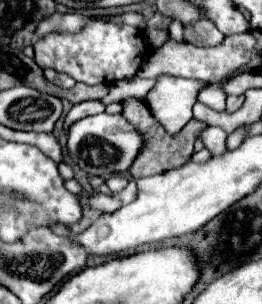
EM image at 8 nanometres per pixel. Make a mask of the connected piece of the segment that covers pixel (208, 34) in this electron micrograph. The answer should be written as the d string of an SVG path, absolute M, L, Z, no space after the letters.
M200 20L184 26L184 40L198 46L214 46L220 44L222 38L224 34L210 20Z

